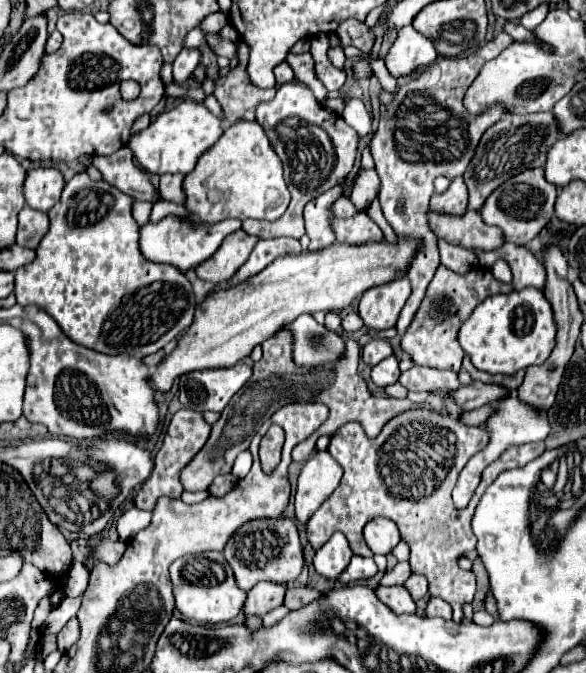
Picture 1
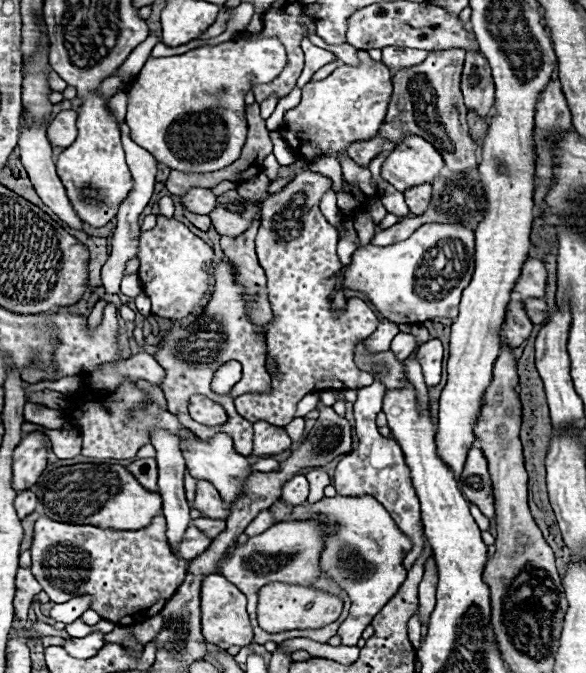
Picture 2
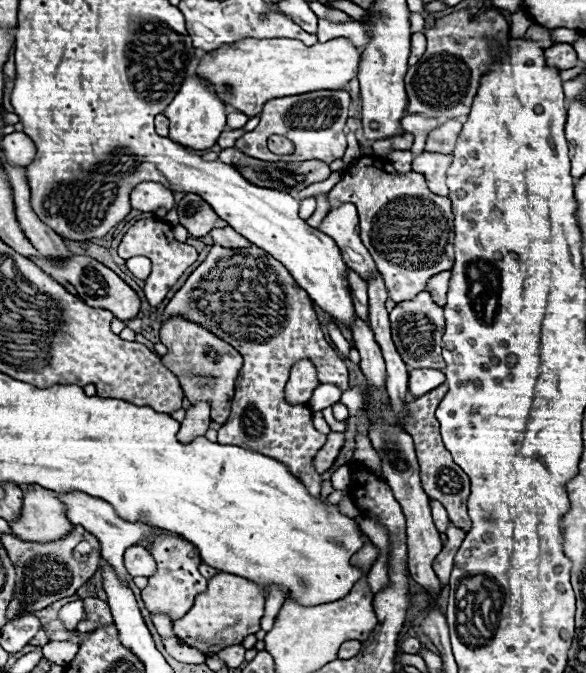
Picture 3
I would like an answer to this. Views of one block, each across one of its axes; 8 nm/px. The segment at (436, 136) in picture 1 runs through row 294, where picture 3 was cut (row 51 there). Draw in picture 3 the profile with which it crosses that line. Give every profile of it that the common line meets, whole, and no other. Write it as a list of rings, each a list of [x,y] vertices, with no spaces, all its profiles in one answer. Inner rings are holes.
[[[416,32],[416,34],[412,34],[410,42],[412,42],[412,48],[410,48],[408,64],[416,64],[420,60],[420,56],[424,54],[424,50],[426,50],[426,38],[424,38],[422,32]]]

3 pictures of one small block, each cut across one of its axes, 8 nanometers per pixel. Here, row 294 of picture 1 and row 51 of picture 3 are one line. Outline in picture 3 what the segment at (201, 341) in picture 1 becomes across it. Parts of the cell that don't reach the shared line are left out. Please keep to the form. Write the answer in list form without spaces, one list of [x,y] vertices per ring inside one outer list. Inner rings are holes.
[[[244,38],[242,42],[206,52],[200,58],[196,74],[198,78],[206,78],[206,82],[218,90],[218,98],[222,98],[226,106],[232,106],[252,118],[260,114],[262,106],[272,98],[296,96],[314,90],[342,90],[344,84],[358,74],[360,54],[362,52],[344,38],[316,42],[314,46],[306,46],[304,42],[290,38]]]

